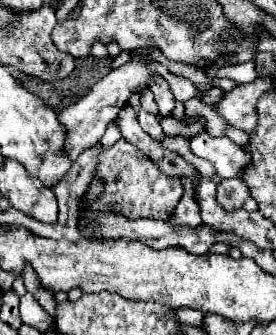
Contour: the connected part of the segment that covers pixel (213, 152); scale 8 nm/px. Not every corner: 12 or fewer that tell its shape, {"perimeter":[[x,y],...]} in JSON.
{"perimeter":[[201,132],[195,156],[209,160],[219,178],[239,178],[249,154],[229,138]]}

